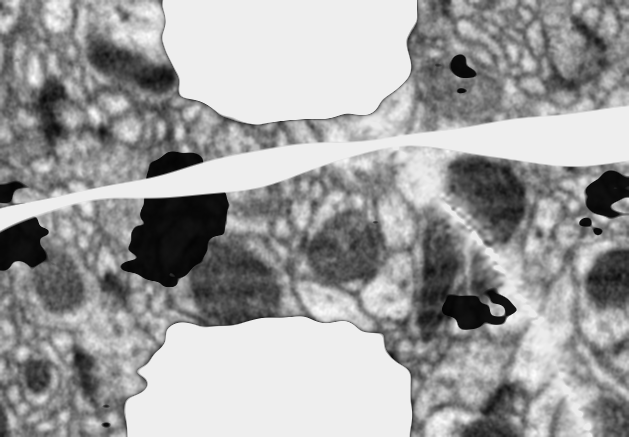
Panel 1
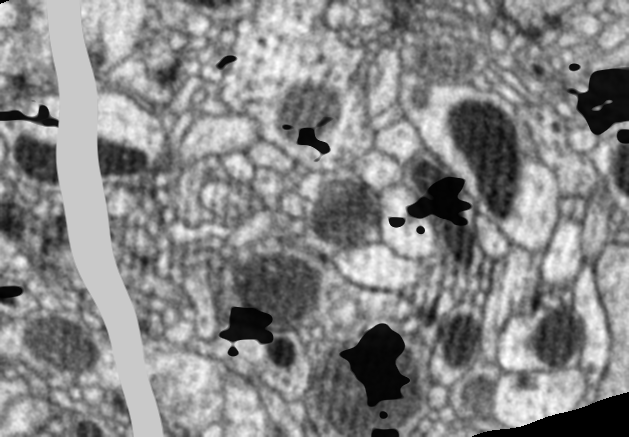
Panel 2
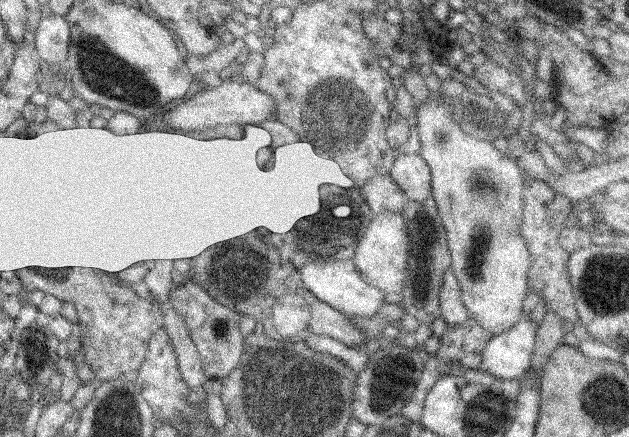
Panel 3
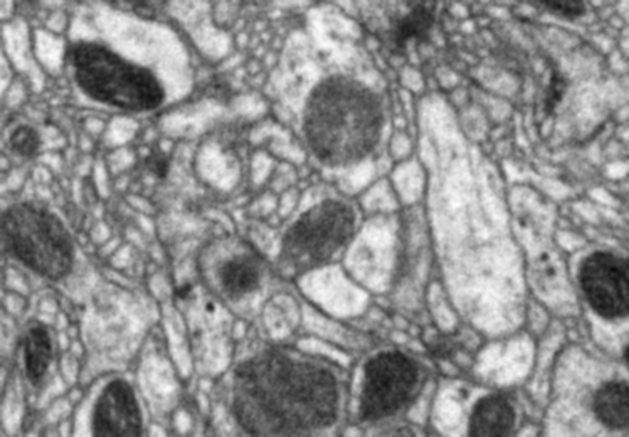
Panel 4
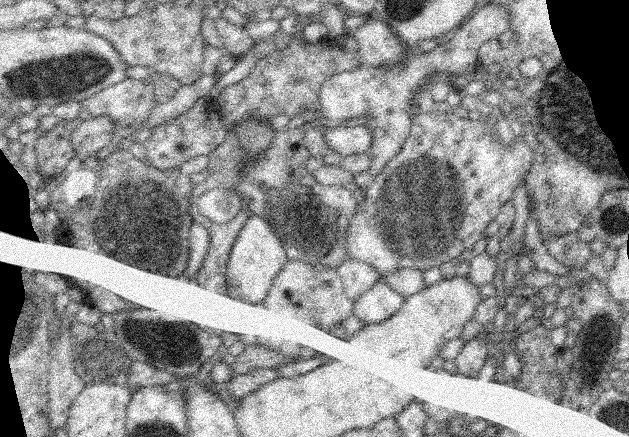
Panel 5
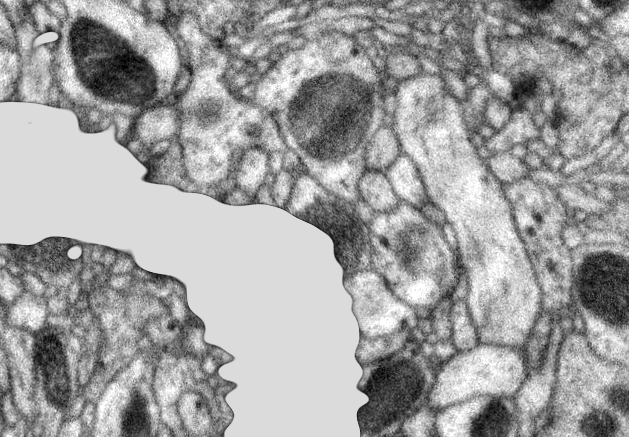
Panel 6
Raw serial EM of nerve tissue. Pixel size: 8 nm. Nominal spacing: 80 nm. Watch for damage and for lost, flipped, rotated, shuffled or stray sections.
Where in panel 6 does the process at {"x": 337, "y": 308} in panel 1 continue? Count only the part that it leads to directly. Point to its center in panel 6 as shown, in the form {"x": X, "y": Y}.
{"x": 364, "y": 305}

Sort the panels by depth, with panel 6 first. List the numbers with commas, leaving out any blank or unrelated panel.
6, 5, 4, 3, 2, 1

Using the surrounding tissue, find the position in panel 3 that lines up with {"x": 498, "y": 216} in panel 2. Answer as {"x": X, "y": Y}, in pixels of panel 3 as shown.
{"x": 466, "y": 278}

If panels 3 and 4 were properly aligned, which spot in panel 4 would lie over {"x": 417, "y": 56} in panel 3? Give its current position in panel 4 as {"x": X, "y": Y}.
{"x": 416, "y": 59}

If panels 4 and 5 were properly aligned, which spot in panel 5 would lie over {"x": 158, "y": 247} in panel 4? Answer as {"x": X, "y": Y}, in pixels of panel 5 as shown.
{"x": 251, "y": 63}

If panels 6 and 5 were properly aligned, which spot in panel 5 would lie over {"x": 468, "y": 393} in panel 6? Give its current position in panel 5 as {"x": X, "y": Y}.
{"x": 180, "y": 411}

